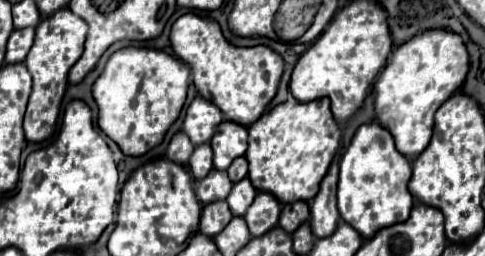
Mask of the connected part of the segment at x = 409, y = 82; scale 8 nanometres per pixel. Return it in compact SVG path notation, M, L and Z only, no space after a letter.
M447 29L423 31L391 53L387 65L377 75L373 85L375 115L379 123L395 137L395 145L405 157L413 159L429 145L435 125L435 111L459 91L459 87L462 90L467 71L469 53L463 39Z

